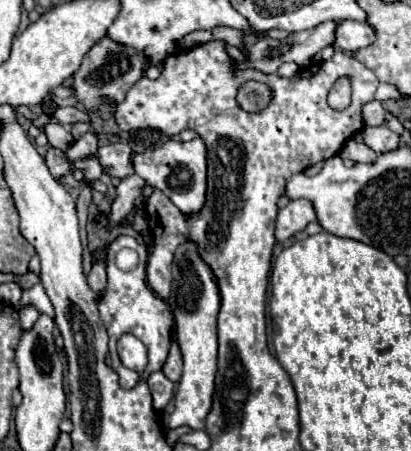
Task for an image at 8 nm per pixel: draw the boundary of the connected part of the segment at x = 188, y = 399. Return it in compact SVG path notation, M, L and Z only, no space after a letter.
M185 242L177 248L173 260L173 290L167 304L175 316L177 344L183 354L183 374L175 392L175 410L167 420L169 428L191 426L193 430L205 430L205 416L209 414L215 390L217 372L217 312L219 290L213 272L199 258L197 246Z

